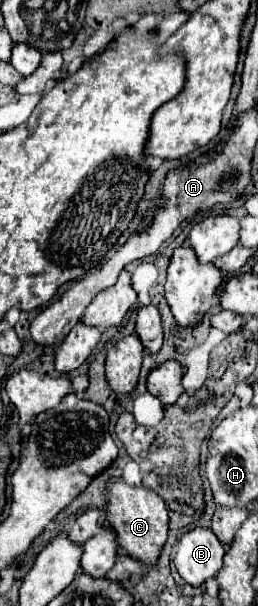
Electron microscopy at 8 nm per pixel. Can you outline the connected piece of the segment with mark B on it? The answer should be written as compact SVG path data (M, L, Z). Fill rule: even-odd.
M193 528L179 540L173 562L187 584L201 586L221 570L223 556L225 546L209 528Z

